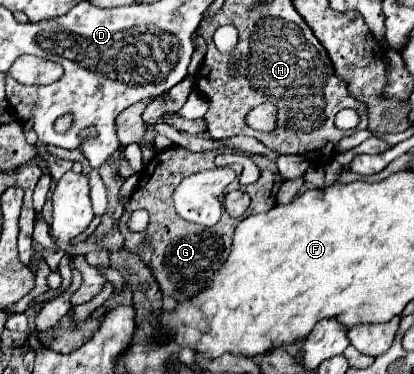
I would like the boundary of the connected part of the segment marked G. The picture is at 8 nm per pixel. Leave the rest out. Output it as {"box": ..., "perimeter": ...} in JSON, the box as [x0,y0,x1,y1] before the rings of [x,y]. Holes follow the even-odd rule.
{"box":[120,147,240,301],"perimeter":[[[170,147],[170,149],[156,153],[154,159],[142,169],[140,183],[132,193],[132,203],[120,221],[120,231],[126,239],[124,249],[138,255],[140,261],[152,271],[162,295],[174,297],[176,301],[186,301],[186,299],[190,299],[190,293],[200,293],[208,287],[208,277],[212,279],[216,275],[218,267],[222,267],[226,263],[230,249],[232,249],[234,229],[240,223],[240,219],[234,219],[228,215],[228,211],[224,211],[218,225],[204,227],[198,223],[184,221],[174,211],[172,193],[178,187],[178,183],[184,177],[188,177],[192,171],[214,167],[214,157],[216,157],[216,151],[192,153],[184,147]],[[134,209],[146,209],[150,215],[150,223],[148,223],[146,231],[142,231],[142,233],[134,233],[128,227],[128,219]],[[144,237],[152,239],[152,245],[146,249],[142,247]]]}

